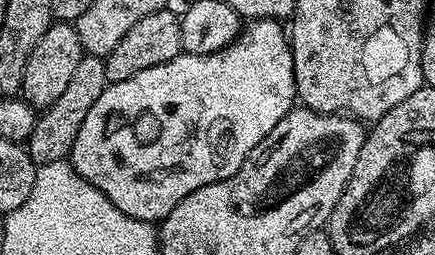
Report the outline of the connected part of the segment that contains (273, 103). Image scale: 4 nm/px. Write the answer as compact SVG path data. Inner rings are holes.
M255 19L242 26L241 34L238 35L235 42L215 53L206 55L182 53L176 55L171 61L163 61L163 65L151 65L151 69L143 69L143 73L135 73L135 77L127 77L127 81L109 84L103 97L99 97L99 101L95 101L95 105L91 105L91 113L87 113L87 117L79 129L79 137L75 137L71 162L73 168L84 179L91 181L91 185L99 188L116 207L123 209L123 213L127 213L129 217L135 217L139 221L156 224L165 219L167 213L171 213L171 209L175 209L175 205L179 205L179 201L183 201L183 197L187 197L187 193L195 193L195 189L203 189L203 185L223 181L235 174L239 165L243 165L243 161L247 161L251 152L261 146L267 133L271 133L271 129L275 129L275 125L279 125L279 121L283 121L285 114L293 110L296 99L297 86L293 68L293 49L289 45L286 28L276 19Z

